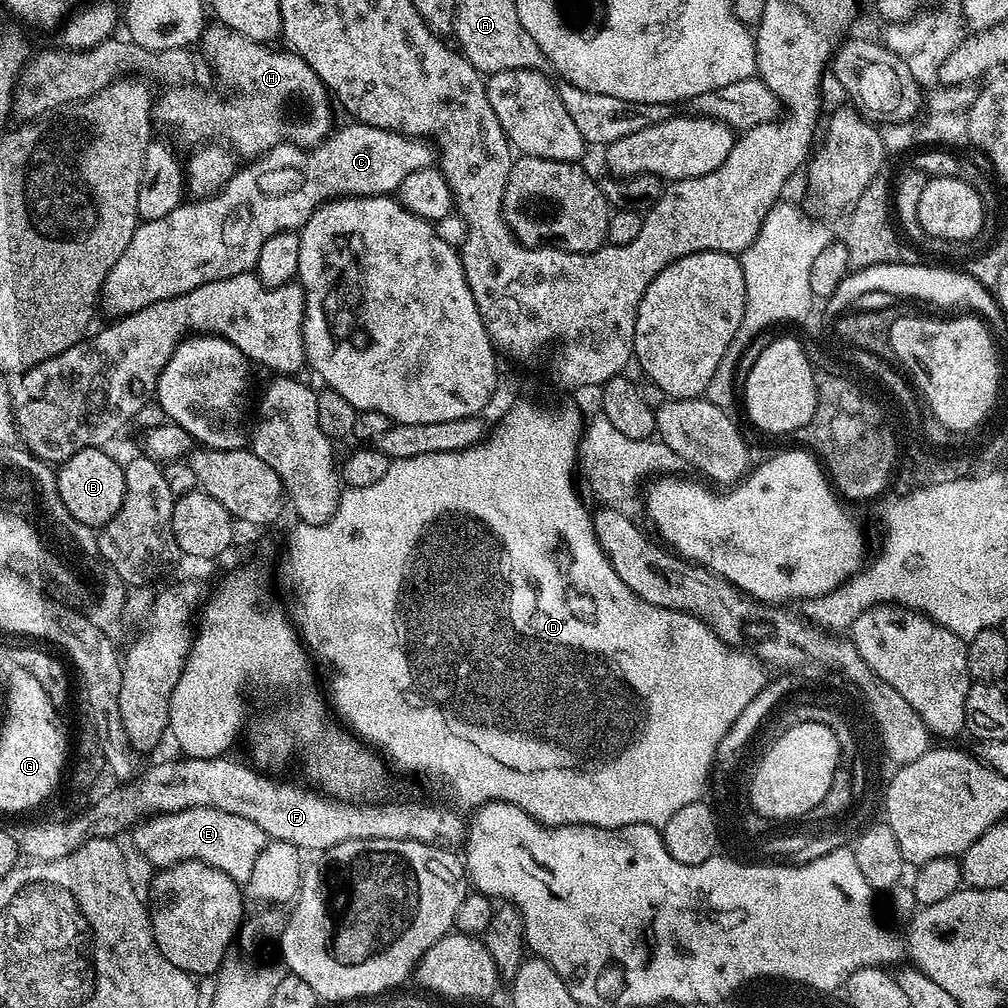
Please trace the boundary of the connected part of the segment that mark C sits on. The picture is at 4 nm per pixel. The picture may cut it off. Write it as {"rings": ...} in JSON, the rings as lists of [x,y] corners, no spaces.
{"rings":[[[348,123],[352,124],[345,128],[337,127],[327,139],[311,150],[289,143],[274,146],[263,156],[245,163],[248,165],[237,170],[218,194],[208,196],[205,200],[181,202],[177,208],[170,210],[170,214],[166,214],[166,218],[154,218],[137,224],[134,238],[130,238],[130,246],[122,250],[122,258],[114,262],[110,274],[106,274],[106,282],[100,288],[103,311],[105,308],[112,318],[128,316],[154,302],[186,294],[206,282],[252,272],[266,238],[303,228],[321,204],[346,196],[396,194],[402,182],[414,171],[433,167],[434,148],[427,139],[403,136],[401,132],[382,130],[369,124]]]}

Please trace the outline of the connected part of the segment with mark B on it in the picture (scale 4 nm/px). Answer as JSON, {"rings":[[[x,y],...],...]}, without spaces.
{"rings":[[[87,448],[59,465],[56,472],[58,496],[78,518],[78,522],[89,526],[102,526],[114,514],[118,514],[118,506],[122,506],[124,497],[124,470],[121,461],[111,460],[104,448]]]}

